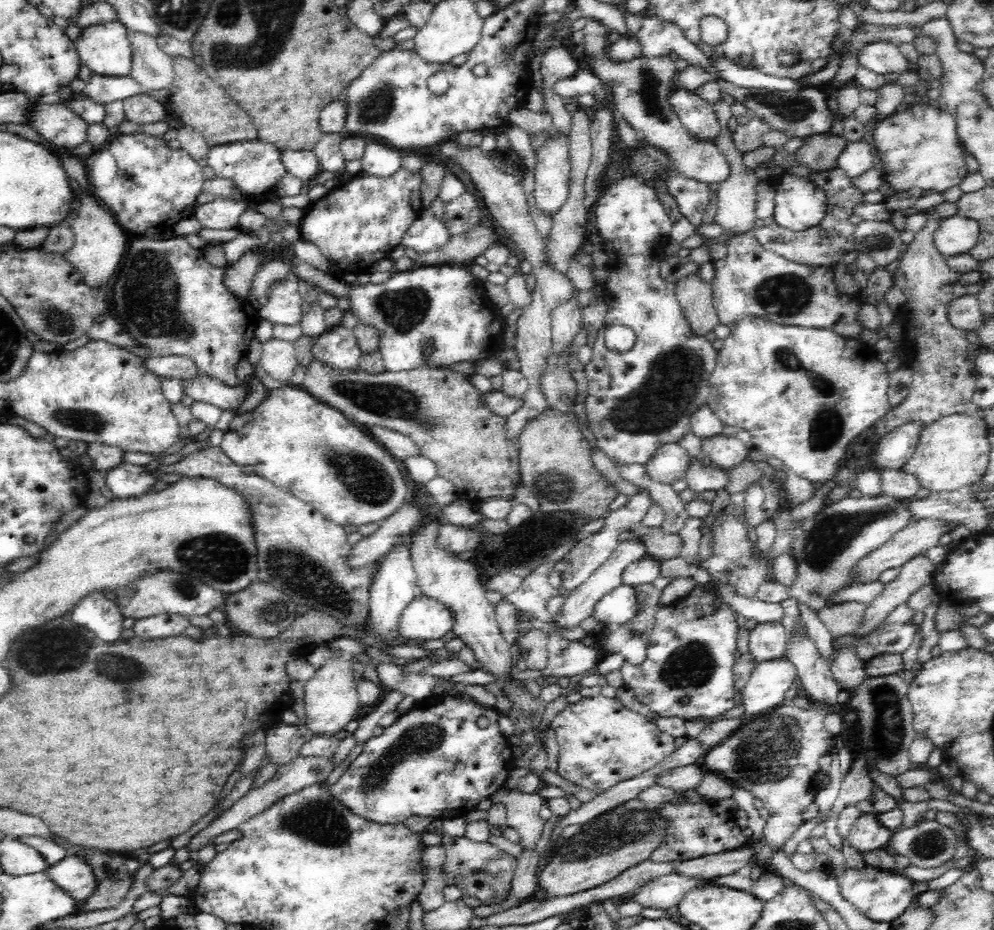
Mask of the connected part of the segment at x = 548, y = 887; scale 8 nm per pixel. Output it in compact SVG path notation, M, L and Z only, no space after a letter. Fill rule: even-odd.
M642 799L629 800L601 814L577 834L559 838L550 856L540 860L533 897L550 900L570 896L613 880L628 868L648 860L662 840L664 831L665 822Z

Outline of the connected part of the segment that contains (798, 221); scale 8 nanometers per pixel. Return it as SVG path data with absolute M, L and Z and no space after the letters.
M787 170L773 185L776 189L774 223L788 230L802 231L822 222L828 206L822 188L800 176L794 176Z

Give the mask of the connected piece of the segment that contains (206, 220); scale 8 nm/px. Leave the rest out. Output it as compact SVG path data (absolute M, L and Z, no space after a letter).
M217 199L196 205L193 216L199 220L203 228L214 230L236 229L239 228L238 217L247 208L251 208L250 201Z

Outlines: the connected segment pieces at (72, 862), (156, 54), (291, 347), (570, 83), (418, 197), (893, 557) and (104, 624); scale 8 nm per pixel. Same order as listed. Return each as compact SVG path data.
M67 854L58 864L44 868L44 872L49 874L58 888L65 889L78 901L83 901L95 891L94 867L86 857Z
M128 30L132 51L131 77L146 91L168 89L175 77L172 57L160 48L156 37Z
M272 337L262 343L259 364L265 373L283 384L292 376L298 366L294 341L285 341Z
M578 69L572 75L553 83L554 92L565 101L575 100L581 94L592 94L603 106L610 99L611 90L590 70Z
M398 168L392 176L377 178L362 170L348 182L338 182L324 198L310 202L299 224L299 238L316 244L340 273L370 272L374 263L400 251L408 226L423 209L421 173Z
M913 519L910 520L908 526L897 532L886 544L876 548L867 554L862 556L862 560L858 560L858 564L851 566L851 581L853 583L868 583L874 580L878 580L878 576L884 570L890 570L890 568L899 568L902 564L906 564L910 558L918 556L918 554L924 554L926 550L936 546L938 544L938 538L942 534L948 534L950 531L946 529L948 521L942 519Z
M95 590L80 598L79 604L72 610L70 620L92 632L98 640L114 642L121 639L125 617L114 602Z

